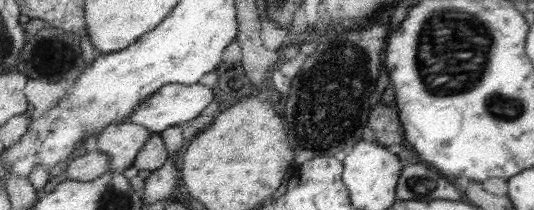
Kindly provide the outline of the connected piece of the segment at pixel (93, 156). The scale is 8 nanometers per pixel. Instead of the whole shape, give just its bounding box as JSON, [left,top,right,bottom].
[66,147,108,181]

